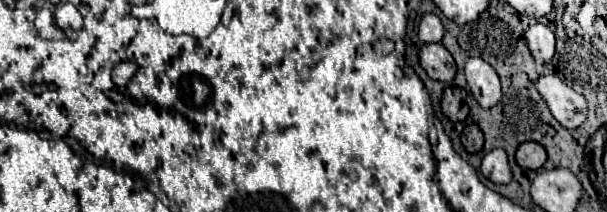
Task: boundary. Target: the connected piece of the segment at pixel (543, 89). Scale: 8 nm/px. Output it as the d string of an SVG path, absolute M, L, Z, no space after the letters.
M544 76L536 84L538 92L546 100L552 116L564 126L564 128L578 128L584 124L588 116L588 104L586 98L578 92L574 92L570 86L566 86L558 76Z

